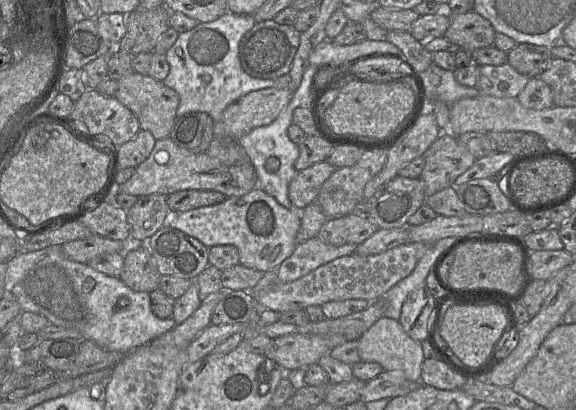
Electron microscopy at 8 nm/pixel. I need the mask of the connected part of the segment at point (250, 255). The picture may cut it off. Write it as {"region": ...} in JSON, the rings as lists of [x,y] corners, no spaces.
{"region":[[[257,185],[249,193],[239,197],[226,198],[219,204],[181,213],[169,212],[164,226],[181,230],[208,248],[218,245],[233,245],[239,251],[239,264],[266,272],[277,269],[293,253],[300,228],[300,210],[283,207]]]}

